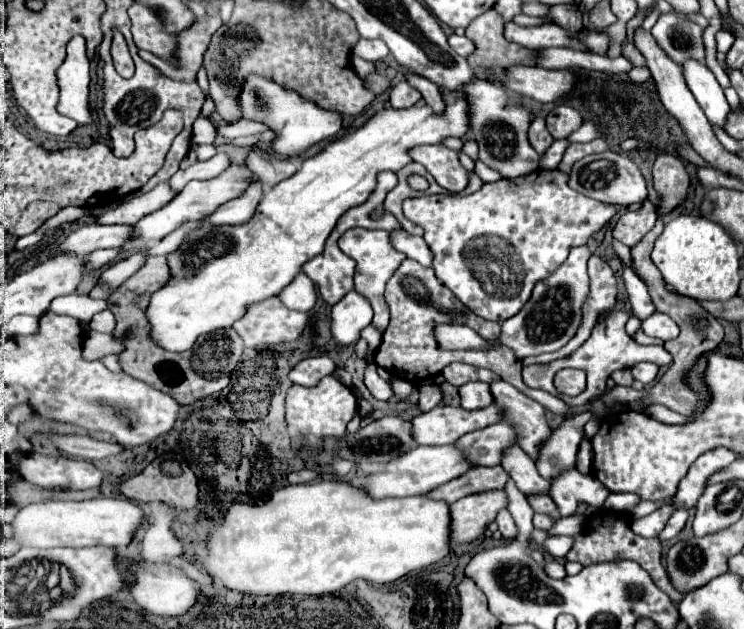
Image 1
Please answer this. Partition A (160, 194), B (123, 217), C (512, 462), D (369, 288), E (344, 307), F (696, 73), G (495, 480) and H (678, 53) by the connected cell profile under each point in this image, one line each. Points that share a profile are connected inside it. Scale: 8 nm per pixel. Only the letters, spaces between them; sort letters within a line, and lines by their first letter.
A B
C
D
E
F
G
H

